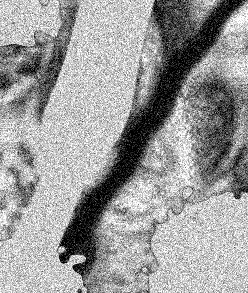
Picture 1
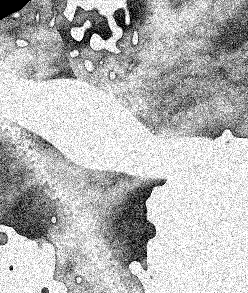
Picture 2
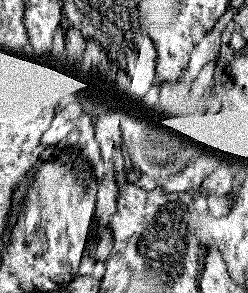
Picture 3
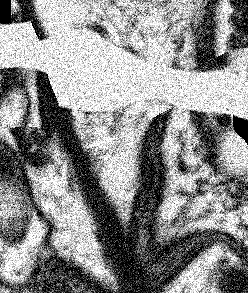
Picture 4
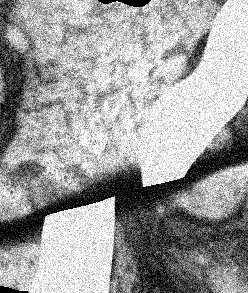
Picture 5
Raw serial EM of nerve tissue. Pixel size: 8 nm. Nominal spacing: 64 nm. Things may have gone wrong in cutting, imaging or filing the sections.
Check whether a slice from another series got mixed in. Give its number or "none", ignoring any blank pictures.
3

